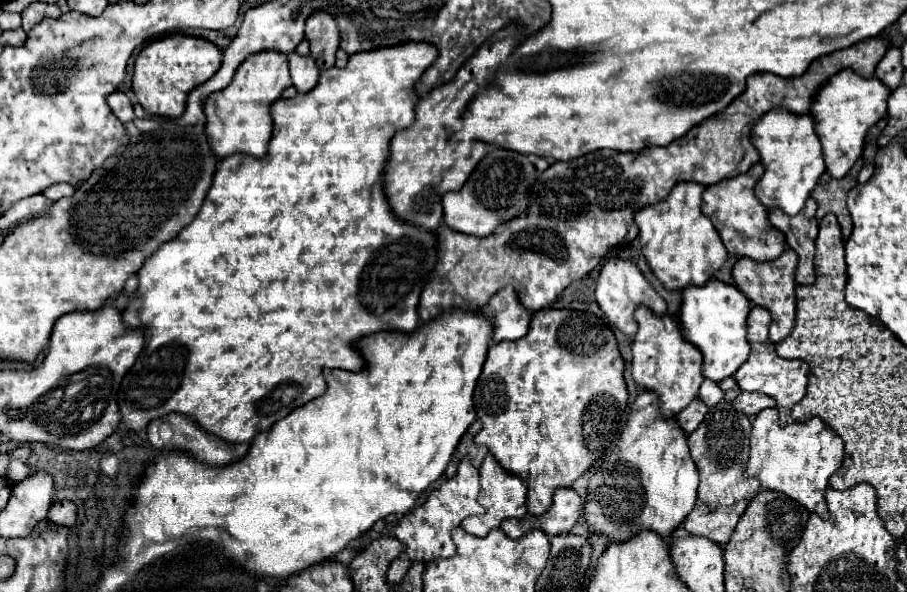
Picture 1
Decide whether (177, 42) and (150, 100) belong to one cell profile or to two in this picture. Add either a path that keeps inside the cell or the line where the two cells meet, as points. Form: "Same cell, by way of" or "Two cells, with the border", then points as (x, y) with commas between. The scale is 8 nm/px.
Same cell, by way of (153, 51), (151, 78)

